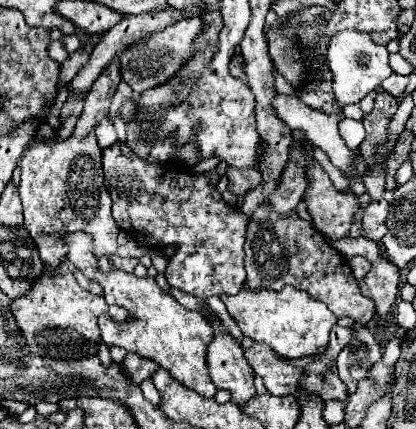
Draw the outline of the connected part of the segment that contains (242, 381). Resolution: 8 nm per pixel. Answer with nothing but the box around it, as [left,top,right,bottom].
[200,306,256,404]

